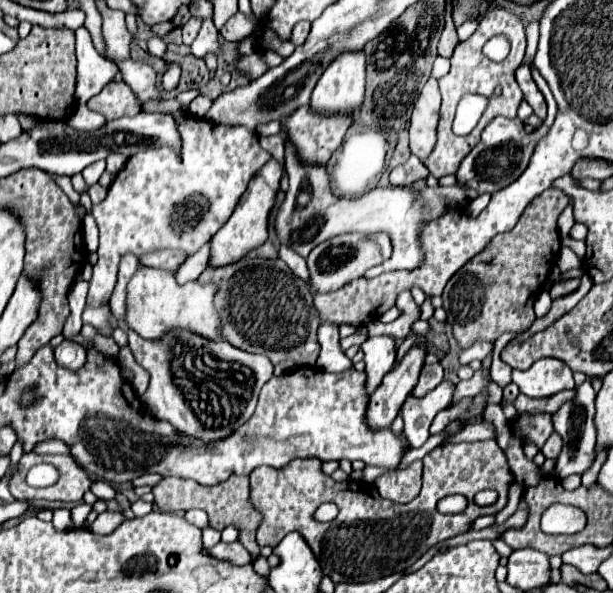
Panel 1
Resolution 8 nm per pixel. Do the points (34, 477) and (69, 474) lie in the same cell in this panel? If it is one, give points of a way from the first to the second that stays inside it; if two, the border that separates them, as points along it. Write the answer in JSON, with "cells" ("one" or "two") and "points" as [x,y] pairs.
{"cells":"two","points":[[31,487],[49,487],[55,485],[58,482],[58,479],[60,478],[60,470],[55,466],[55,464],[40,463],[34,465]]}

